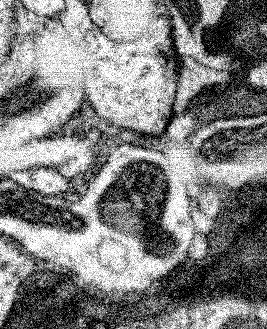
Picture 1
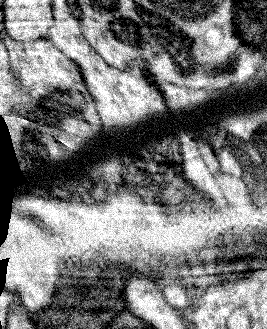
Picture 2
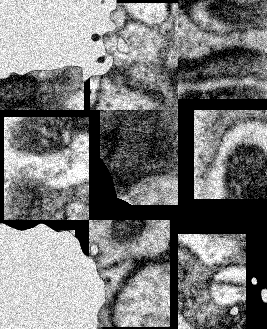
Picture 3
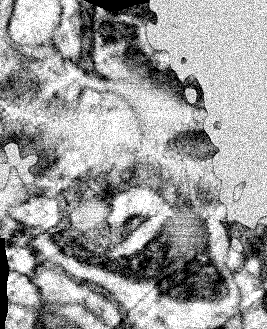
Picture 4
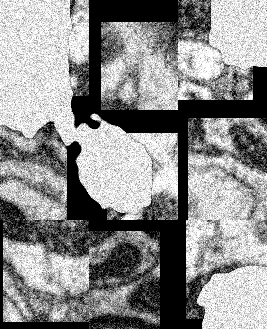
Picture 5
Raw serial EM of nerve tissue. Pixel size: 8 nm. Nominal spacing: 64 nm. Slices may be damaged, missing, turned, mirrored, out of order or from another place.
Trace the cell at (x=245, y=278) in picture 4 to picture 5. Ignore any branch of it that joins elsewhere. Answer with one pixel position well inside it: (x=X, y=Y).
(x=159, y=104)

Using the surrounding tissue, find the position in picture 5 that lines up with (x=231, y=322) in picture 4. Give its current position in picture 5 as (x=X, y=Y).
(x=126, y=82)

